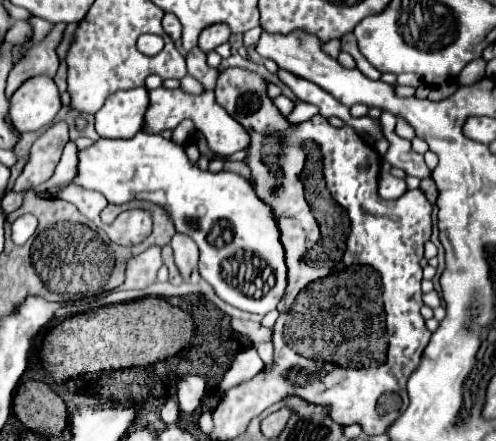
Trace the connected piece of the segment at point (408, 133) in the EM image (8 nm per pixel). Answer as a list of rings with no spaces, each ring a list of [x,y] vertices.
[[[397,118],[395,133],[398,135],[398,137],[402,137],[402,139],[408,139],[408,141],[412,141],[412,139],[416,137],[416,133],[414,133],[412,125],[408,125],[406,120],[403,118]]]

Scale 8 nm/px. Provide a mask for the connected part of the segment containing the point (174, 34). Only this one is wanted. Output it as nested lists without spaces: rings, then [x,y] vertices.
[[[166,13],[164,15],[164,31],[176,41],[180,39],[180,33],[182,33],[182,23],[178,21],[178,17],[174,13]]]

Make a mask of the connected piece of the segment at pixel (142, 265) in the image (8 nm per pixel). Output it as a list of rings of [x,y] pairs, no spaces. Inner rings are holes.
[[[150,247],[138,257],[128,261],[126,267],[126,283],[122,283],[122,289],[146,289],[156,281],[156,273],[162,267],[160,259],[160,249]]]

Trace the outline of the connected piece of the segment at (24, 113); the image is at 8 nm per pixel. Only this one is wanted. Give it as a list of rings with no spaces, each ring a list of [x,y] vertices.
[[[32,77],[22,83],[10,99],[10,117],[20,133],[52,125],[62,109],[60,93],[50,77]]]

